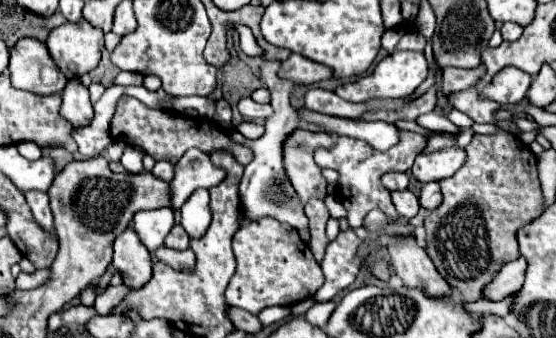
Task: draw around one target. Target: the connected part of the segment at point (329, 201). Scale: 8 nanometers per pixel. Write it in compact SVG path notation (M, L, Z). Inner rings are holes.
M328 195L328 197L324 199L324 203L326 203L326 207L328 207L328 211L330 211L332 217L336 217L336 219L346 219L346 209L344 209L342 203L336 201L332 195Z

